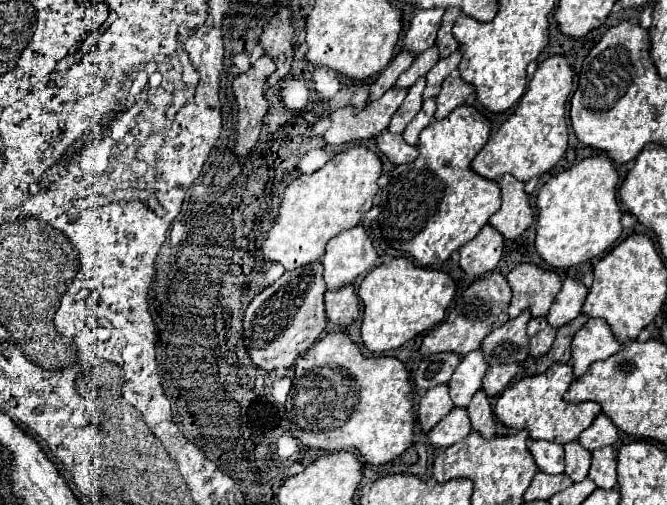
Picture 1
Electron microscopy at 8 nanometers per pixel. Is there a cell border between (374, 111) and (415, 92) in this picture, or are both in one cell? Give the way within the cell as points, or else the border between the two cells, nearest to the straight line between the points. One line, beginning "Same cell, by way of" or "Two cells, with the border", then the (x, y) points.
Two cells, with the border (387, 130), (392, 117), (404, 102), (407, 90)

